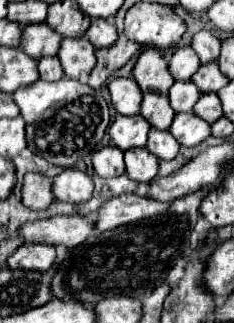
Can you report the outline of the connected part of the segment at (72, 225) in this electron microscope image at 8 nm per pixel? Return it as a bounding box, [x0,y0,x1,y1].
[19,215,93,247]

